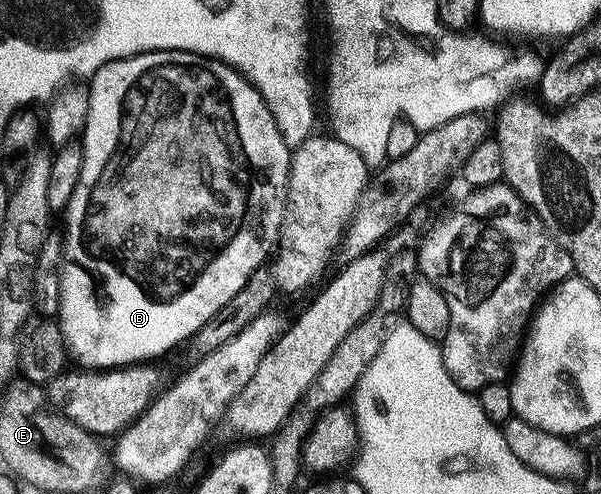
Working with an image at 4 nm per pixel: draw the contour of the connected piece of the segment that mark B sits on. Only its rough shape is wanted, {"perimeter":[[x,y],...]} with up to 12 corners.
{"perimeter":[[233,68],[95,72],[60,311],[154,364],[272,258],[293,151]]}

